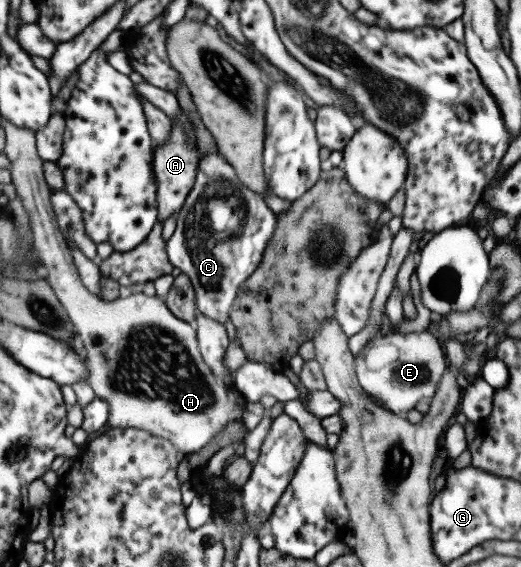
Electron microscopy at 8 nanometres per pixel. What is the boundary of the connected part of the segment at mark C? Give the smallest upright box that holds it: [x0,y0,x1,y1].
[165,148,278,324]

